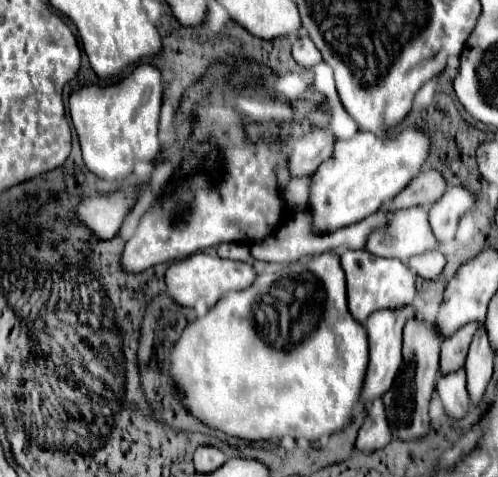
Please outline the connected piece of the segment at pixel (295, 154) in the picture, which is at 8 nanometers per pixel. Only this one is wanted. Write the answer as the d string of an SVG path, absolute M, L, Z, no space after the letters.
M312 127L302 139L296 141L296 149L292 143L288 155L288 169L300 177L314 173L318 165L328 159L328 155L332 155L334 143L336 139L330 127Z

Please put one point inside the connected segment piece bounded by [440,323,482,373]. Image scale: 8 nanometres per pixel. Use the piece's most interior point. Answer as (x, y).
(454, 348)

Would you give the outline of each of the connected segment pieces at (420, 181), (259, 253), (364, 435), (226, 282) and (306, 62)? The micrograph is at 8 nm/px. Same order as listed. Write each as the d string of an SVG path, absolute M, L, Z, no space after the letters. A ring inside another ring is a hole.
M438 169L422 171L416 179L412 179L408 187L404 187L404 191L400 191L390 201L388 209L398 211L404 207L414 207L416 203L424 203L424 207L430 207L432 203L436 203L436 199L440 199L440 195L444 195L446 187L448 185L446 185L442 171Z
M306 209L306 211L294 213L290 219L286 219L272 235L268 235L268 239L264 239L264 241L260 241L260 243L252 243L252 245L250 245L250 251L252 251L254 259L260 259L260 261L292 263L292 261L298 261L298 259L304 257L304 255L318 255L318 253L334 251L334 249L338 249L338 247L342 247L342 245L348 245L350 249L360 249L360 247L364 247L364 243L368 241L370 233L388 227L388 223L390 223L388 211L380 209L380 211L372 213L370 217L366 217L364 221L360 221L360 223L354 223L354 225L336 229L336 231L332 231L332 233L316 233L316 231L314 231L314 225L312 225L312 213Z
M374 399L368 407L368 415L364 419L364 425L358 431L356 451L374 453L374 451L386 447L390 443L390 439L392 439L392 433L388 431L388 423L384 419L382 399Z
M196 253L182 261L174 261L166 271L166 285L170 289L170 295L176 303L182 307L214 307L224 293L228 291L240 291L248 289L256 279L256 271L250 263L222 259L216 253Z
M308 35L300 37L298 41L294 41L294 45L292 45L292 55L294 55L296 63L302 65L302 67L306 67L306 69L312 69L312 67L322 59L318 47L312 43L312 39L310 39Z

